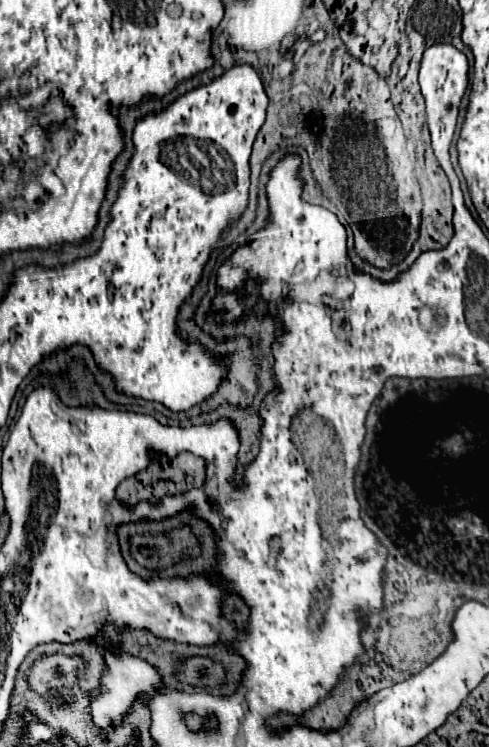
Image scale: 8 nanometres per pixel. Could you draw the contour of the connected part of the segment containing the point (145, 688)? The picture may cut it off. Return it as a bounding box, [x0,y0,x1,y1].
[92,654,160,728]

